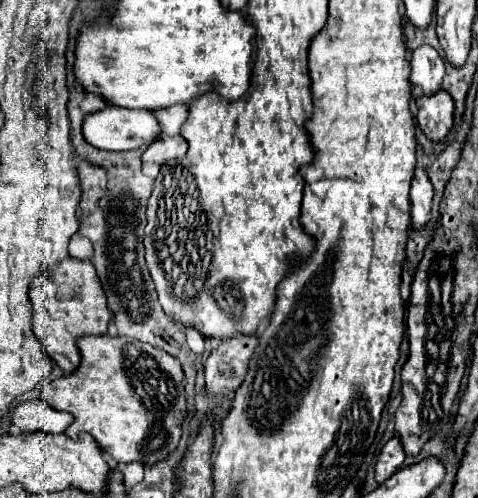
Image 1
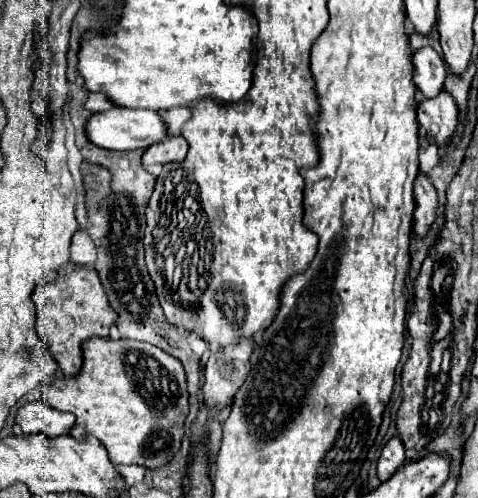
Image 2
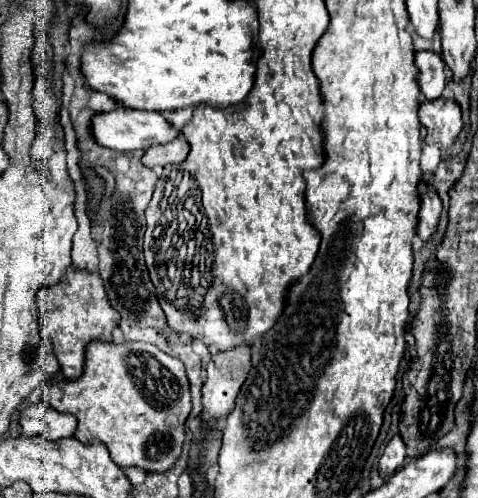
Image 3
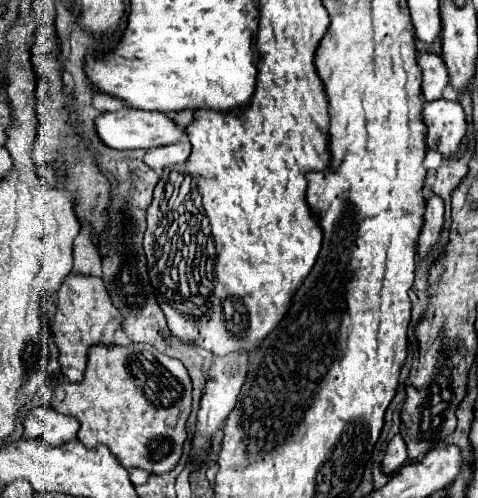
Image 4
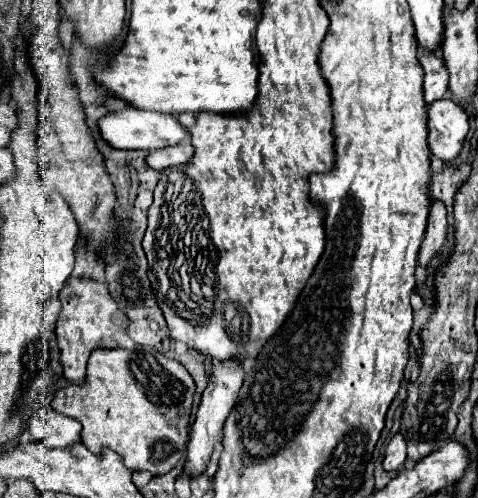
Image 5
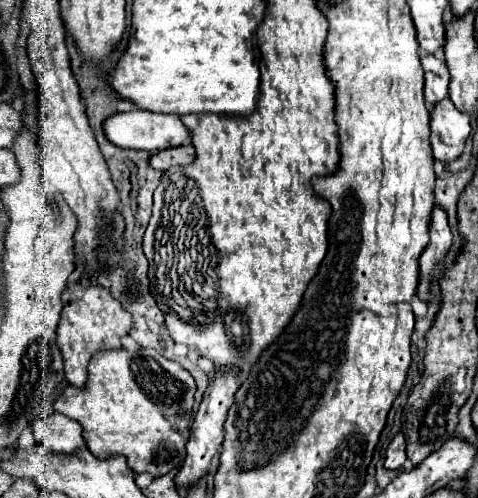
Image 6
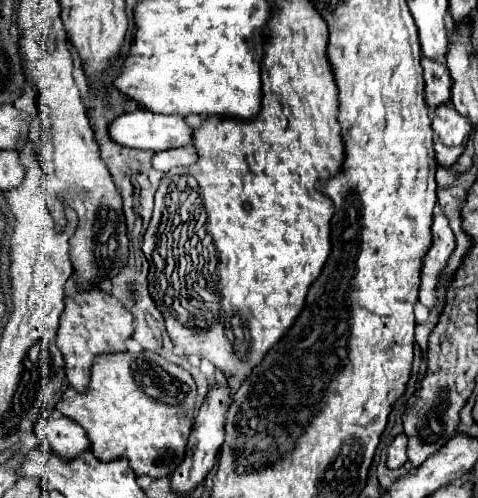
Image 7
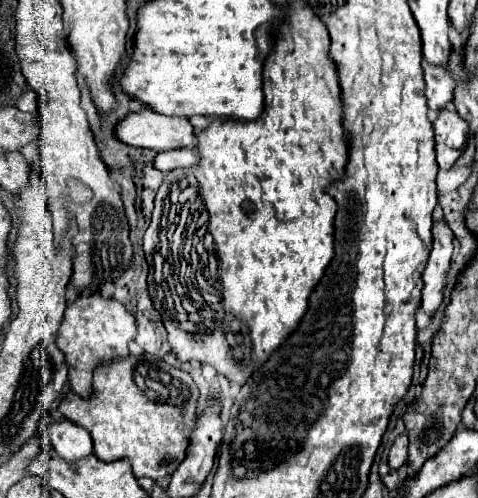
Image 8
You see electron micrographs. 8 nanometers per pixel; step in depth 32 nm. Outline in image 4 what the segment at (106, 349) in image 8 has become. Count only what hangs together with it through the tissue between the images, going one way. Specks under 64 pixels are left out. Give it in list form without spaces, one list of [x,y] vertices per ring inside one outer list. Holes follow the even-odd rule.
[[[70,274],[64,278],[64,284],[58,288],[56,294],[44,294],[40,298],[42,310],[56,306],[52,316],[46,316],[46,332],[54,338],[58,346],[58,362],[62,366],[64,376],[70,382],[80,382],[84,378],[88,348],[94,344],[114,344],[114,330],[122,328],[122,314],[114,308],[104,282],[98,276],[84,276],[84,274]]]

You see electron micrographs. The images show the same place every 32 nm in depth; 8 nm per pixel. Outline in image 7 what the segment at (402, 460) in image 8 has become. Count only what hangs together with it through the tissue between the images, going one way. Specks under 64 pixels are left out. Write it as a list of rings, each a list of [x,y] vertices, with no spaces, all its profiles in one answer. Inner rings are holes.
[[[398,434],[394,438],[394,442],[388,448],[388,460],[386,460],[388,468],[402,468],[404,466],[404,462],[408,460],[406,458],[406,442],[408,440],[406,440],[404,434]]]

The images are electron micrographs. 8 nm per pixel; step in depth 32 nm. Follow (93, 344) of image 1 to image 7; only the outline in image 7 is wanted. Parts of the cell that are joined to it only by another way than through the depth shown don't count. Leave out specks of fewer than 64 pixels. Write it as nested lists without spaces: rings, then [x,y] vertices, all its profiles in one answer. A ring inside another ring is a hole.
[[[126,352],[96,356],[90,368],[88,390],[74,392],[74,388],[68,388],[56,402],[56,410],[66,418],[76,420],[86,430],[86,436],[90,440],[90,452],[96,458],[114,460],[124,454],[136,476],[148,474],[152,478],[164,478],[172,474],[184,458],[184,450],[194,422],[194,400],[196,384],[190,372],[164,360],[162,356],[156,356],[156,352]]]

